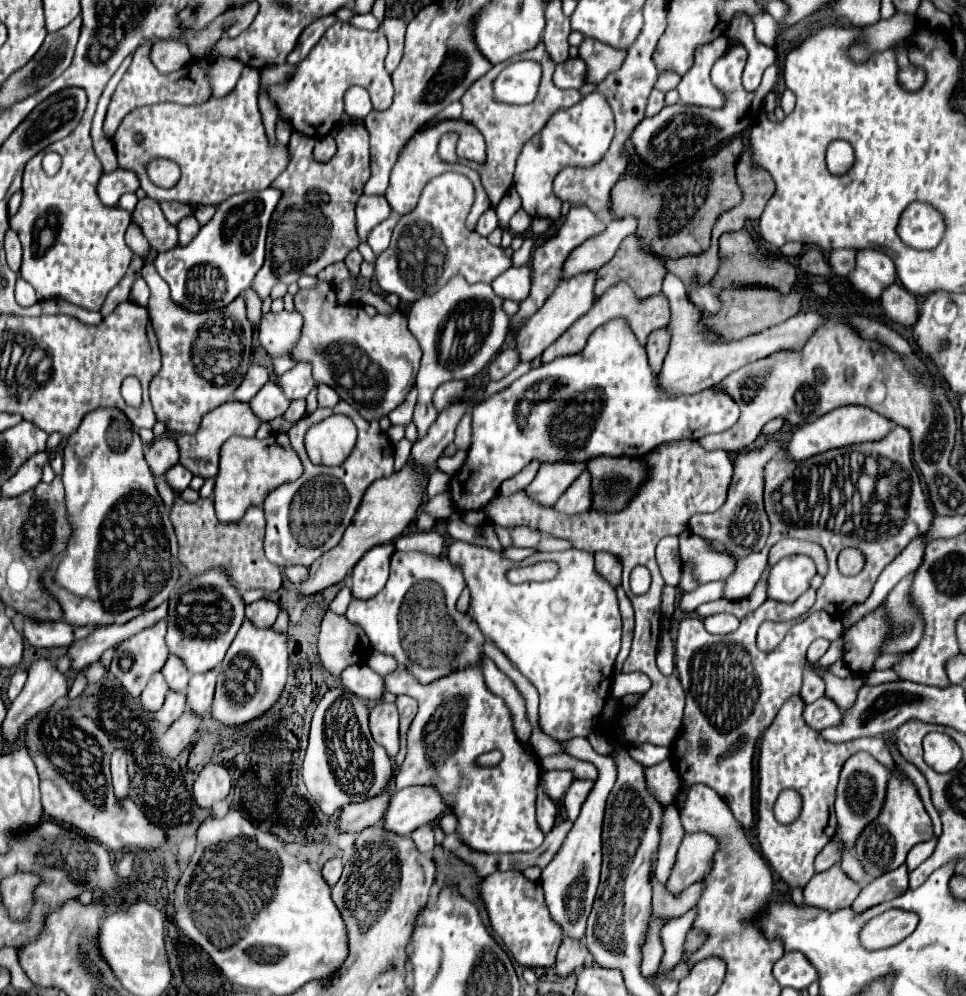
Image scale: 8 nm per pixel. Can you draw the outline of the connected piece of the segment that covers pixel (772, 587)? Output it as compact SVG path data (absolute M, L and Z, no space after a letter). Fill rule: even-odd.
M787 556L779 560L769 574L767 598L779 602L795 602L815 576L815 564L809 556Z

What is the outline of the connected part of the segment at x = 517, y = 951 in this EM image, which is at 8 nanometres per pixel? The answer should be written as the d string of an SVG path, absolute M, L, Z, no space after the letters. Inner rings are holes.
M493 872L477 886L479 898L491 920L491 928L501 936L513 958L525 968L551 968L555 964L557 948L563 942L561 928L551 920L545 906L543 890L539 882L527 880L521 872Z

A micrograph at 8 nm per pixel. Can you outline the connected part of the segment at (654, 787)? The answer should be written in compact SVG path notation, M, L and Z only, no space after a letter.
M669 758L655 766L645 768L645 780L651 796L661 804L673 804L675 792L680 786L679 777L673 762Z

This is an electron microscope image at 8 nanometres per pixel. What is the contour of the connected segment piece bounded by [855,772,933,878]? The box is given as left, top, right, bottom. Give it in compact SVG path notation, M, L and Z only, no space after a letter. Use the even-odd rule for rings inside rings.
M899 772L899 774L901 774L899 780L895 776L889 778L887 800L885 800L885 806L883 806L881 816L863 830L863 834L859 836L857 846L855 846L857 858L861 860L865 872L871 878L879 878L885 872L891 872L891 870L899 868L905 862L909 850L915 844L933 838L931 818L925 812L923 802L921 802L915 786L913 786L913 782L903 772Z

